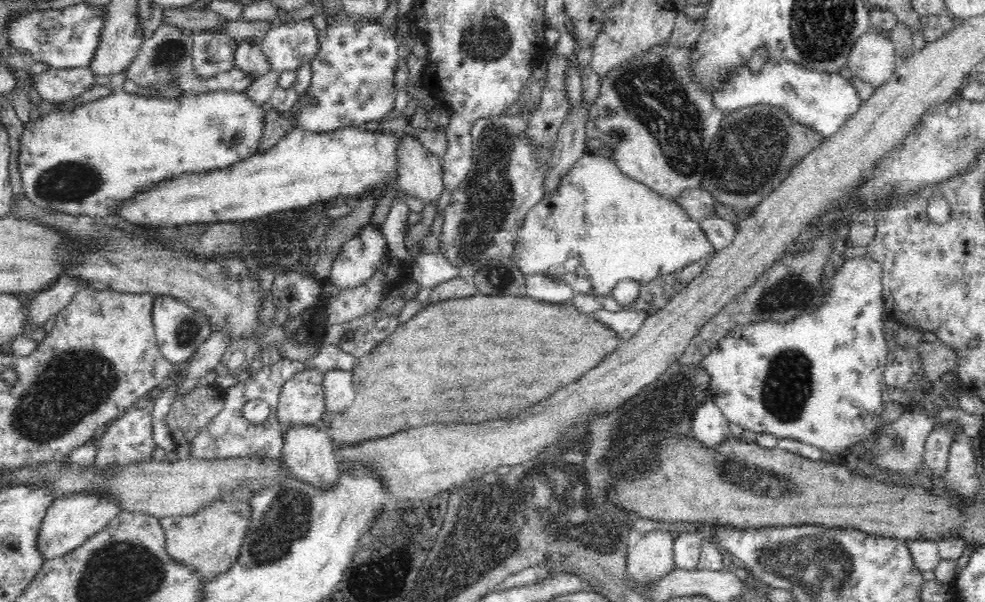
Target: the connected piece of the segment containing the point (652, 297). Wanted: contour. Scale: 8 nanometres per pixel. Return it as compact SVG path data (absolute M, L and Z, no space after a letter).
M712 252L708 258L702 258L693 262L692 265L684 266L681 270L676 270L672 274L666 274L658 280L642 284L639 288L637 300L630 308L640 312L645 311L648 316L656 314L658 309L663 308L673 296L676 296L680 290L688 287L703 271L710 265L710 261L717 254Z

